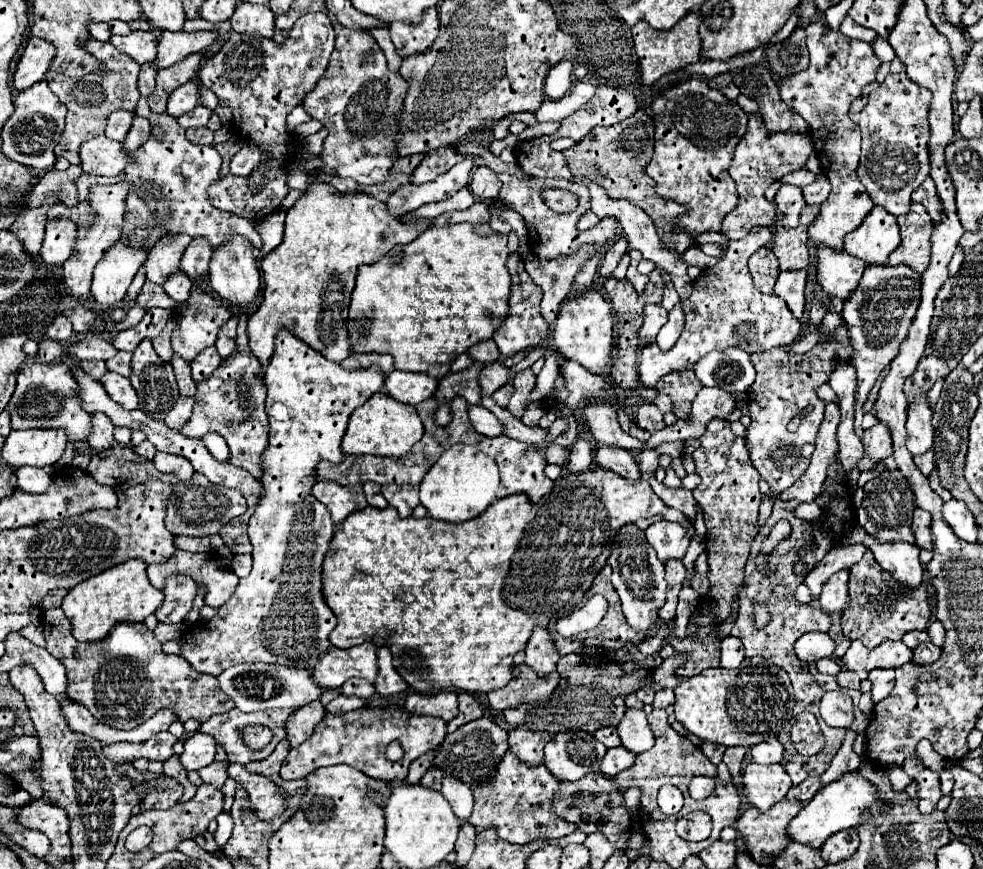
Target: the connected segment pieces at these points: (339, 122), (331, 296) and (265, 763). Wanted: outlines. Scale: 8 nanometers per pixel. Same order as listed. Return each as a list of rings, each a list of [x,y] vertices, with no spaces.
[[[337,19],[331,23],[335,29],[333,57],[315,89],[305,95],[303,107],[329,129],[321,151],[327,173],[351,177],[359,185],[383,183],[391,165],[399,159],[395,137],[399,137],[399,115],[407,95],[407,81],[403,81],[401,73],[389,71],[381,47],[369,33],[347,29]]]
[[[311,181],[307,195],[287,211],[281,245],[261,261],[265,281],[263,301],[249,319],[247,335],[249,347],[263,367],[273,355],[273,339],[281,327],[295,333],[327,359],[343,361],[351,353],[347,309],[357,267],[379,261],[391,247],[411,243],[423,231],[421,225],[405,225],[391,217],[383,201],[363,192],[343,195],[327,183]]]
[[[283,739],[267,759],[255,761],[255,763],[251,761],[251,763],[245,765],[245,769],[249,769],[249,771],[267,771],[267,775],[279,777],[279,767],[285,761],[285,757],[287,757],[289,751],[291,751],[291,745],[289,745],[287,739]]]

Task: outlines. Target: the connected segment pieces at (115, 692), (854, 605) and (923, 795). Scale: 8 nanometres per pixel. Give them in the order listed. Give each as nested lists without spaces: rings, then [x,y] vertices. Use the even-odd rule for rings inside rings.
[[[49,609],[43,611],[43,627],[45,627],[45,641],[47,651],[57,657],[67,667],[69,687],[67,695],[85,705],[99,721],[115,727],[115,729],[133,729],[155,715],[159,709],[171,709],[179,717],[179,721],[187,719],[199,719],[201,723],[207,721],[213,715],[227,713],[233,707],[233,701],[219,689],[217,677],[205,675],[195,671],[181,655],[169,655],[161,649],[161,643],[155,639],[153,631],[147,629],[145,623],[117,623],[113,631],[101,639],[91,643],[81,643],[71,635],[69,619],[65,619],[65,613],[61,609]]]
[[[867,549],[863,559],[851,567],[849,577],[849,605],[841,615],[843,635],[849,639],[861,639],[861,643],[869,649],[877,647],[881,641],[891,639],[899,641],[907,631],[925,629],[931,617],[931,607],[927,601],[927,591],[921,585],[919,589],[905,589],[895,583],[893,577],[881,569],[871,551]]]
[[[931,769],[921,771],[917,777],[919,789],[919,813],[923,815],[931,815],[937,809],[937,801],[941,799],[941,789],[939,789],[939,775]]]

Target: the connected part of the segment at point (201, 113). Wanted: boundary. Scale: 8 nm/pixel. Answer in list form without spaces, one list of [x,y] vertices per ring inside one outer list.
[[[197,105],[191,113],[181,115],[181,117],[177,119],[177,123],[179,123],[183,129],[189,129],[189,127],[195,127],[195,129],[197,129],[197,127],[205,127],[205,125],[207,125],[209,115],[211,115],[211,111],[209,111],[207,107]]]

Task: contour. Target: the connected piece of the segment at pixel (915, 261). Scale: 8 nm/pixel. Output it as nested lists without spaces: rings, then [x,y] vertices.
[[[911,203],[911,211],[905,217],[897,217],[899,229],[901,229],[901,245],[891,253],[887,265],[909,265],[913,271],[923,273],[929,265],[929,247],[931,247],[931,229],[933,221],[927,213],[927,209],[921,203]]]

